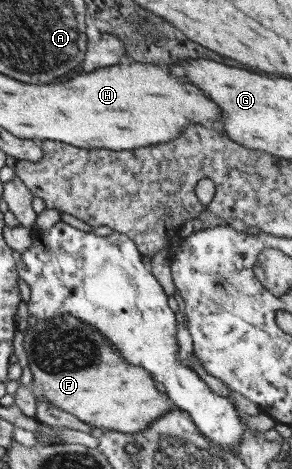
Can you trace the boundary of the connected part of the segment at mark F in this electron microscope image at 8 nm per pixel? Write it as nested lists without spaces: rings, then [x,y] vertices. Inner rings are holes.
[[[72,315],[37,319],[37,324],[29,326],[23,334],[23,345],[27,353],[29,369],[33,375],[32,392],[36,399],[50,401],[61,411],[75,415],[79,421],[93,428],[100,427],[102,430],[136,434],[169,410],[174,409],[171,408],[171,402],[167,402],[168,395],[155,388],[155,380],[148,371],[125,363],[117,355],[117,351],[113,351],[111,342],[100,331]]]

